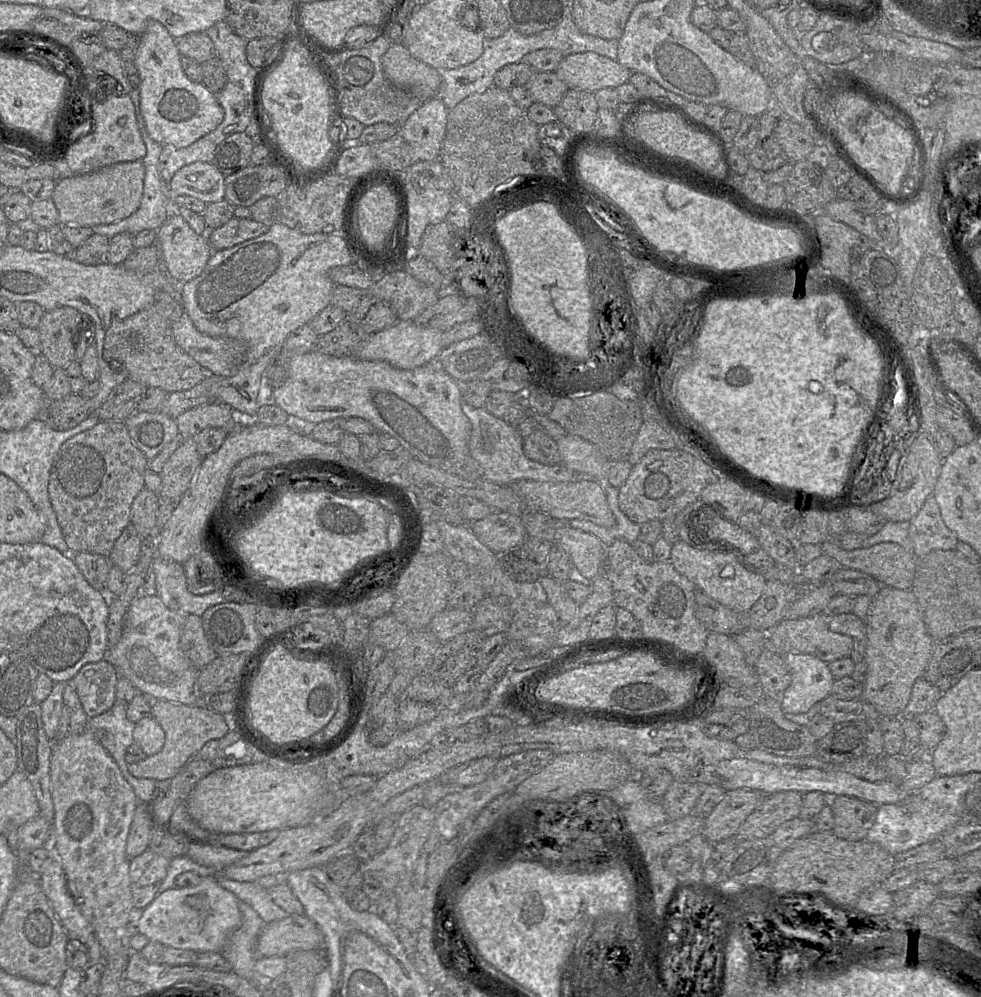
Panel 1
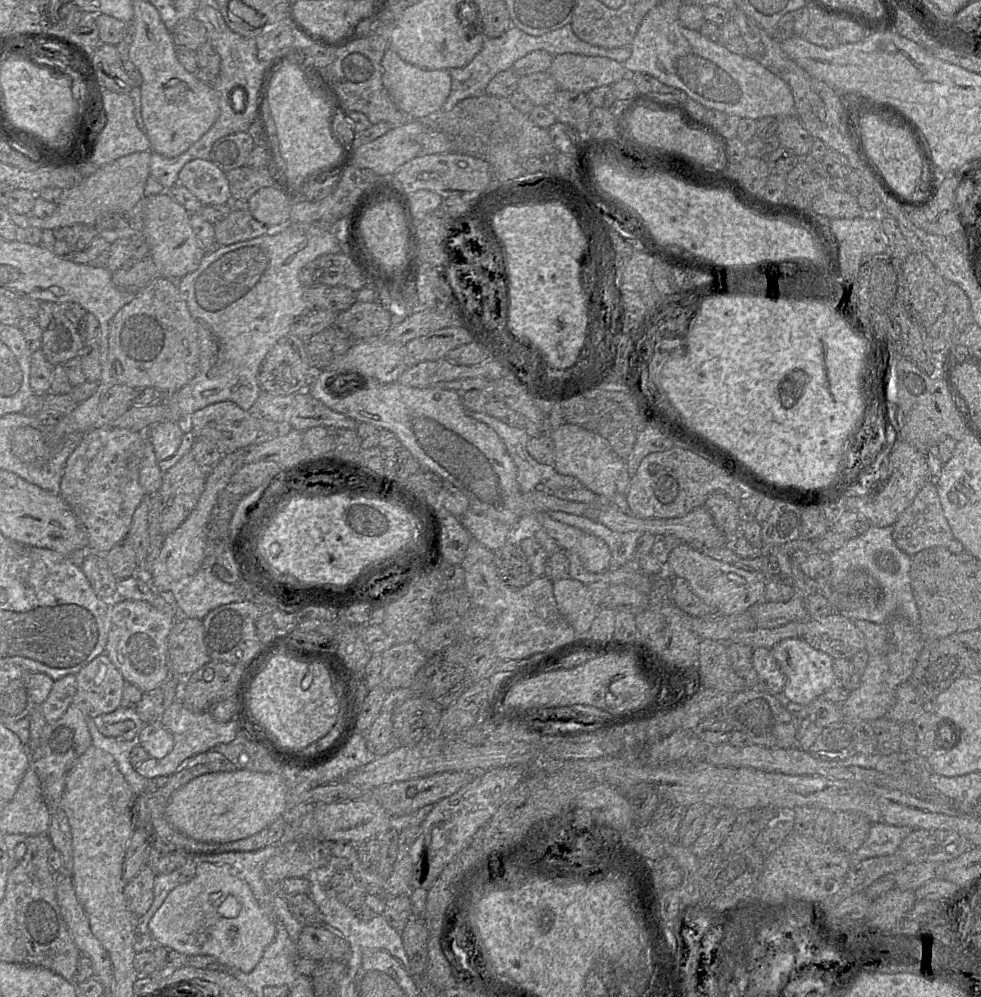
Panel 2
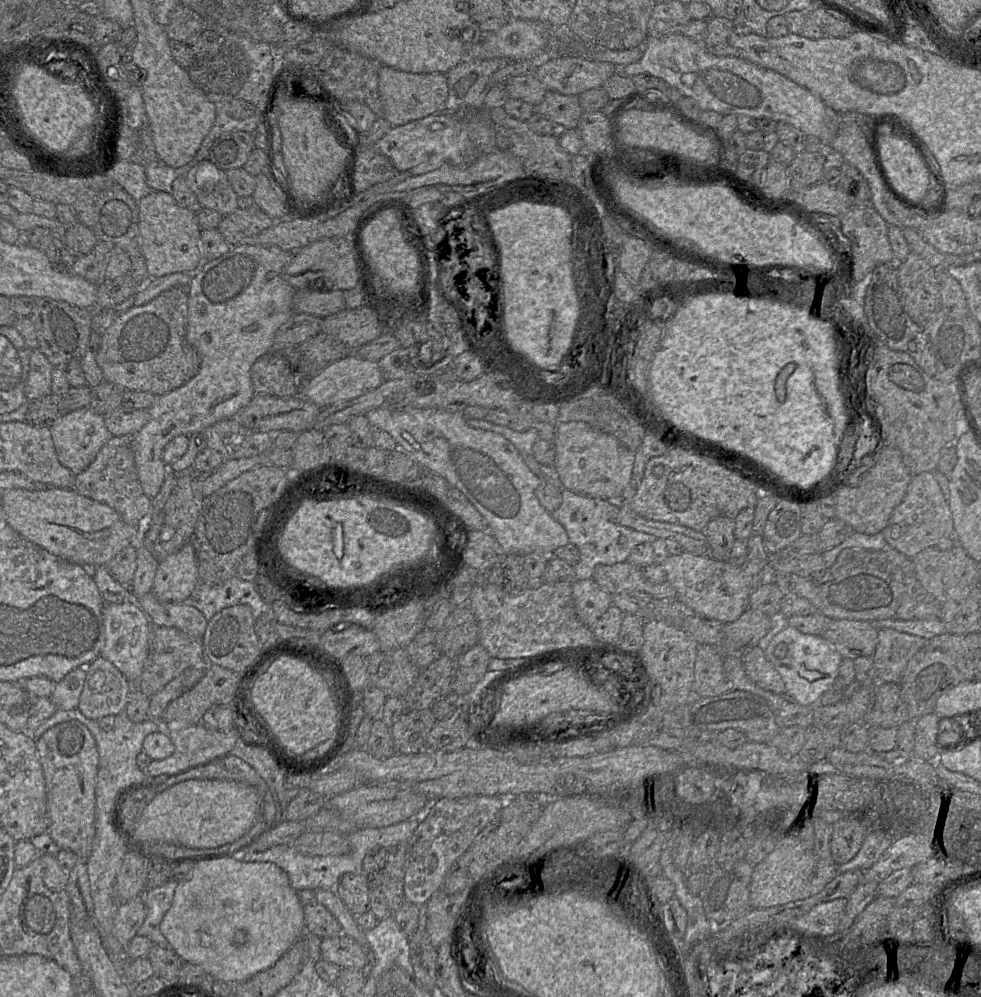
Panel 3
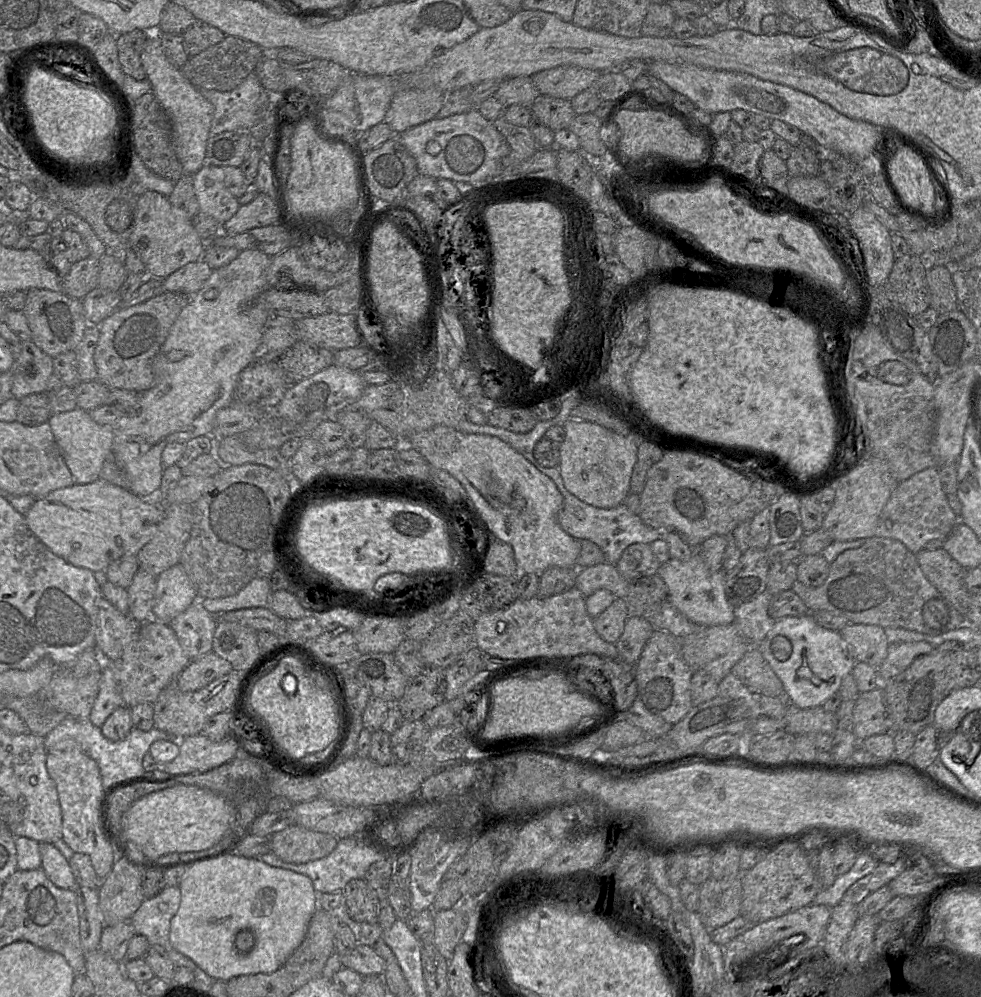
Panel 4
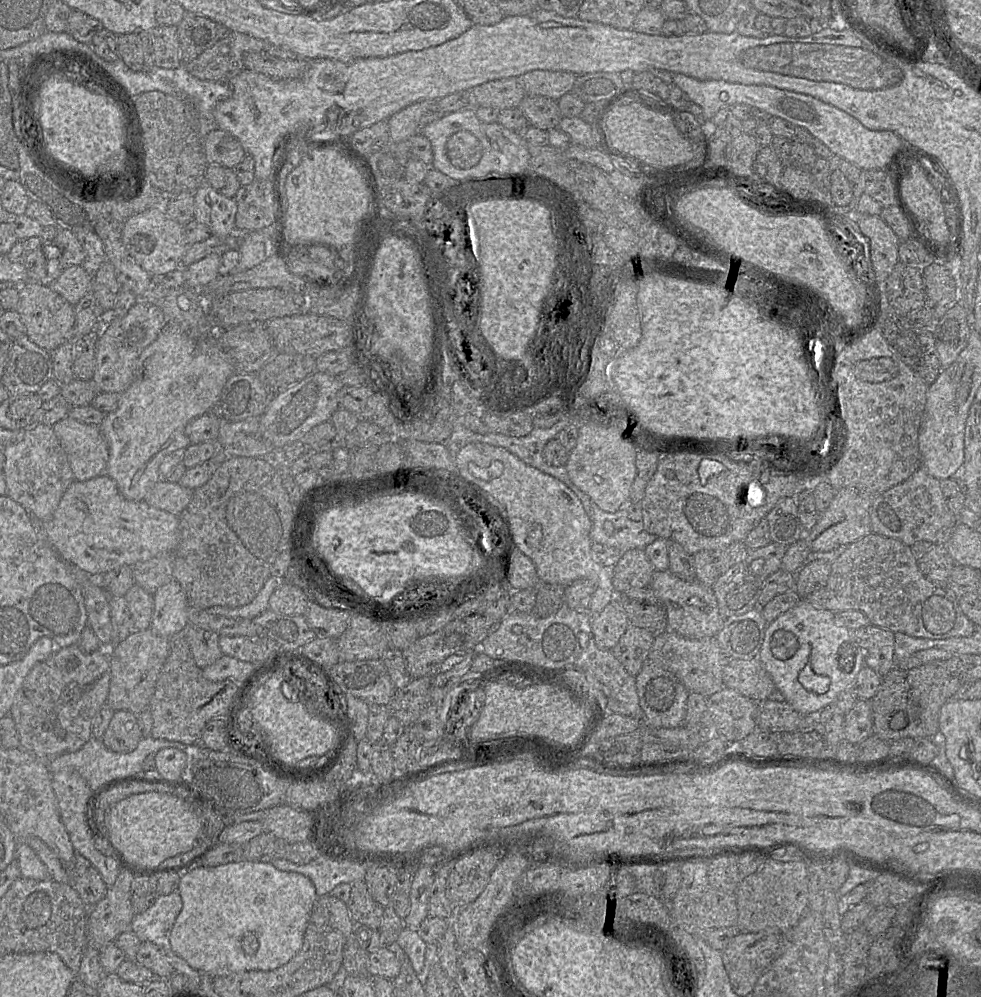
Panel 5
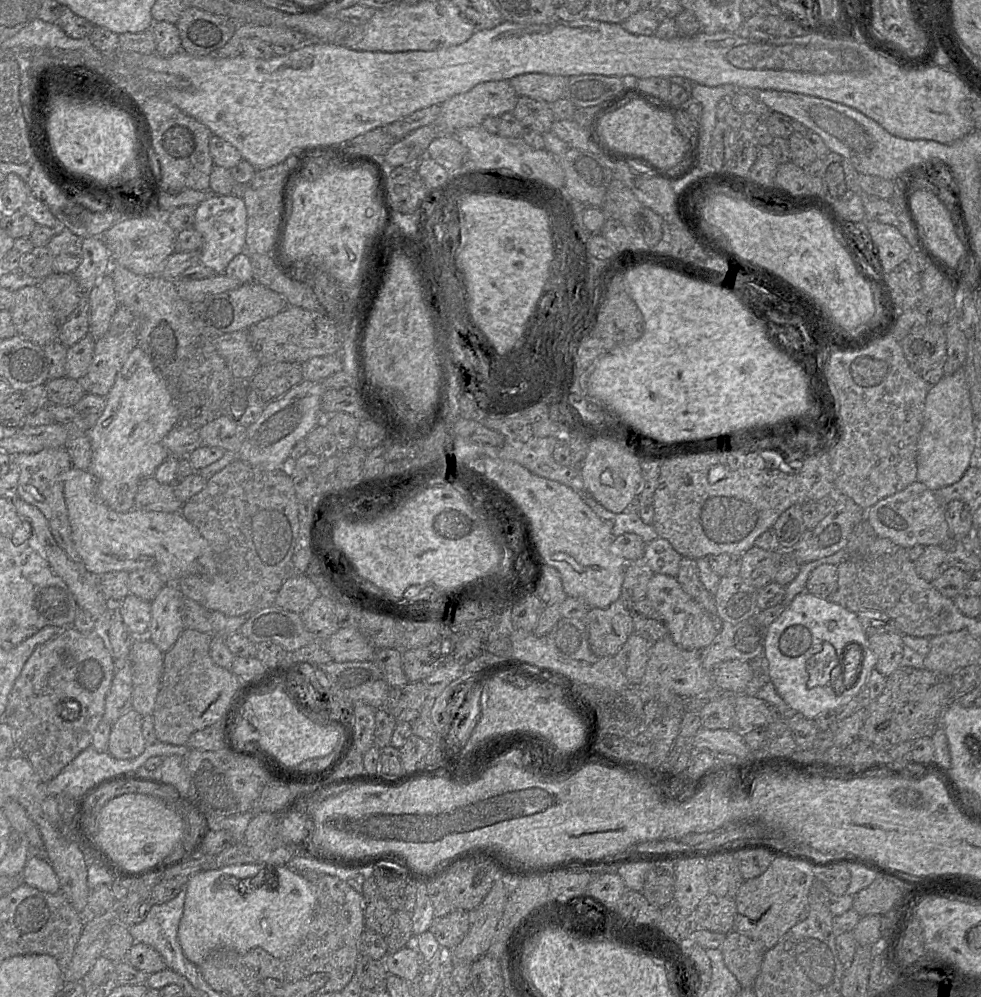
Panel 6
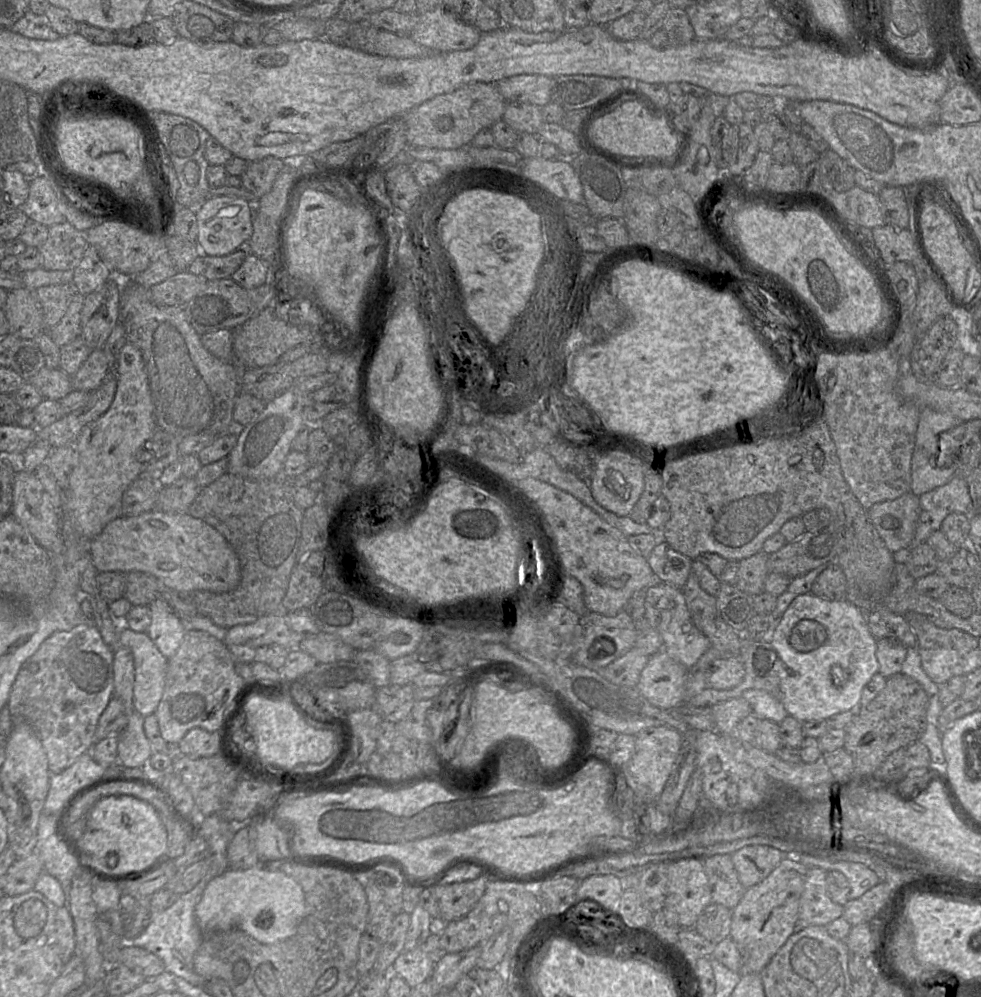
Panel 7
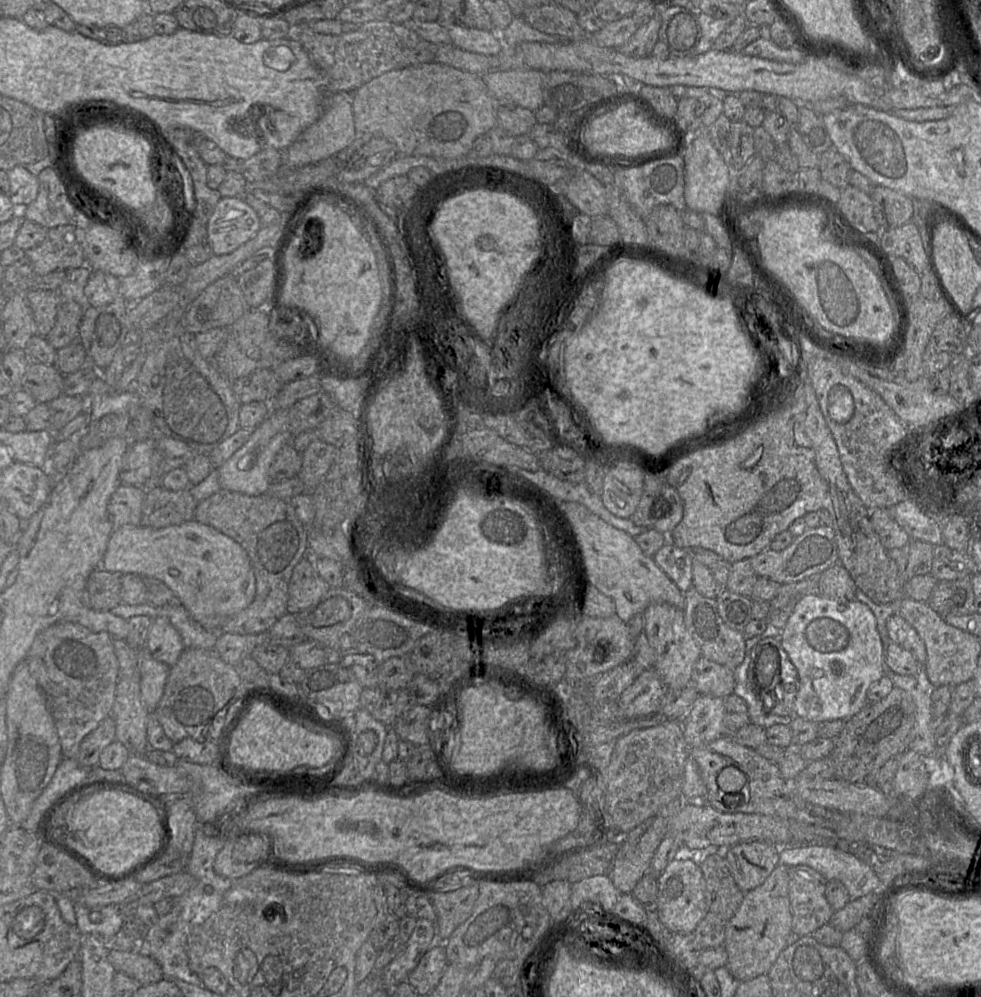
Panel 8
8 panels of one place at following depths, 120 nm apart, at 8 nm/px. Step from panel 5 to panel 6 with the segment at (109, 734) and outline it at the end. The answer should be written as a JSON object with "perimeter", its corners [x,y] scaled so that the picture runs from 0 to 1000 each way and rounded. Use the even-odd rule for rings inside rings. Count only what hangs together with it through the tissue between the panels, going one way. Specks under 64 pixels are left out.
{"perimeter":[[[133,711],[114,728],[109,754],[121,762],[130,762],[146,755],[150,746],[145,736],[146,719]]]}

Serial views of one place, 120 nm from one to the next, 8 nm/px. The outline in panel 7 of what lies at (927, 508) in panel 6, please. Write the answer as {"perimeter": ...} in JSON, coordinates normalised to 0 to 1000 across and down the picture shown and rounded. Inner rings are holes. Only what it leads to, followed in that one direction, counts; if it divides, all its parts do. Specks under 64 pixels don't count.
{"perimeter":[[[928,492],[884,512],[887,524],[907,554],[928,548],[938,519],[937,498]]]}

